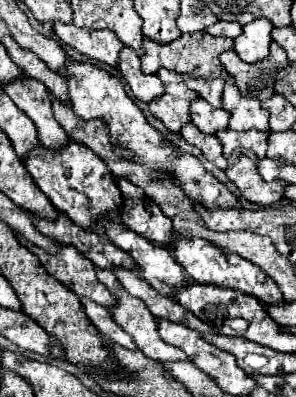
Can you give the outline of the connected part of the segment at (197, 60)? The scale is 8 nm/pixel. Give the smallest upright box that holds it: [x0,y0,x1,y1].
[141,31,233,79]

